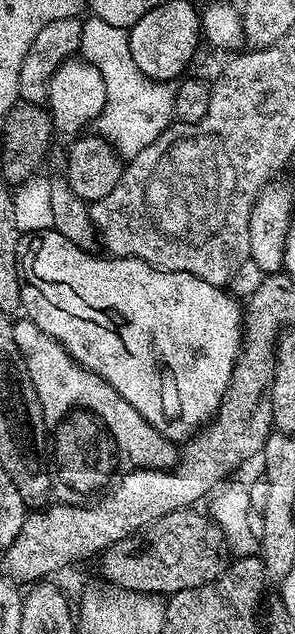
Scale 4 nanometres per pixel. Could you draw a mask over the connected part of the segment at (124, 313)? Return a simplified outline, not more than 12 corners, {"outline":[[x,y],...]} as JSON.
{"outline":[[54,230],[26,319],[165,439],[218,413],[243,346],[220,285]]}

